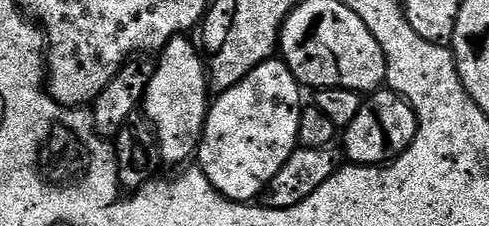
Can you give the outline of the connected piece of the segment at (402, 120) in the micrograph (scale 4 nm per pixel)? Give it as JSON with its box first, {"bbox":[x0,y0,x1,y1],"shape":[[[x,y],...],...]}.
{"bbox":[341,90,418,166],"shape":[[[380,90],[364,99],[361,110],[357,110],[357,118],[342,129],[341,144],[343,140],[343,148],[352,165],[382,166],[394,162],[409,147],[418,129],[414,108],[396,92]]]}

